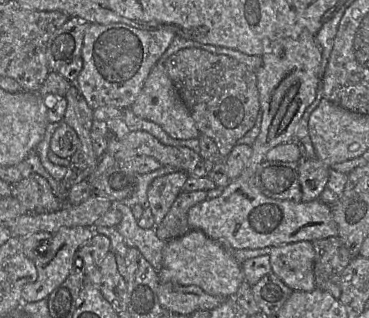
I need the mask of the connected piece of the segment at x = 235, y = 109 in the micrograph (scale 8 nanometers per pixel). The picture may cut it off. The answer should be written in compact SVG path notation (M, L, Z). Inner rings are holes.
M194 47L179 50L164 66L200 134L215 142L220 158L227 158L237 141L252 129L261 109L255 71L228 55Z

